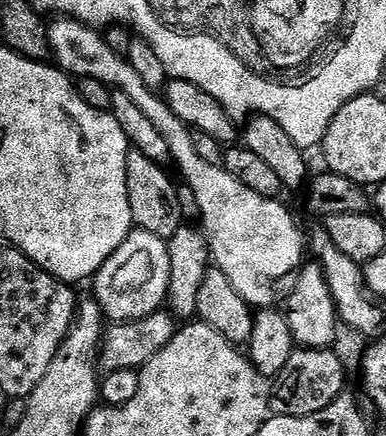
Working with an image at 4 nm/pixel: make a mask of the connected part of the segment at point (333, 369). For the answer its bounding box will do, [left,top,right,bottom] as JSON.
[270,348,345,417]

